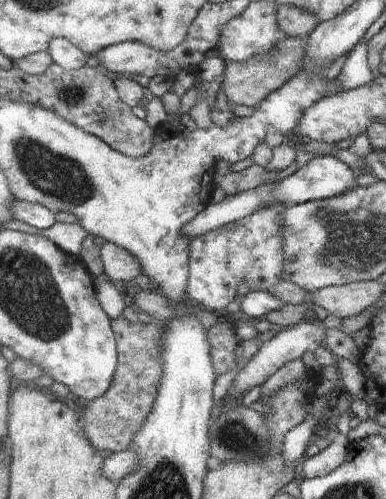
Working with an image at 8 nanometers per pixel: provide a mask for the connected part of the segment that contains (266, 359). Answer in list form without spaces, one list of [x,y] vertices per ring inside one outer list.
[[[301,320],[296,326],[284,329],[284,331],[278,331],[276,336],[268,339],[268,341],[262,343],[258,348],[257,353],[246,362],[245,367],[239,371],[231,386],[227,391],[226,397],[221,400],[221,403],[228,399],[229,395],[236,397],[237,393],[246,393],[254,385],[262,383],[271,377],[284,363],[288,361],[300,358],[303,353],[313,351],[315,347],[322,346],[325,348],[325,331],[321,321],[316,323],[308,323],[308,321]]]

